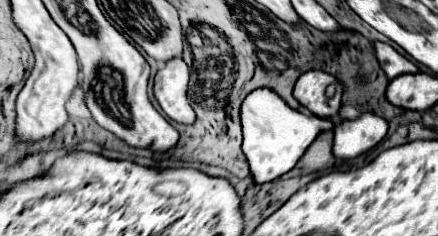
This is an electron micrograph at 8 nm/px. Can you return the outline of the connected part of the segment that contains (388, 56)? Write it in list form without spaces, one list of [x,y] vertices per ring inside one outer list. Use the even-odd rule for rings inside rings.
[[[373,43],[373,49],[375,49],[375,57],[377,61],[381,63],[385,75],[389,79],[395,79],[397,75],[403,75],[403,73],[417,73],[417,65],[413,61],[409,61],[407,57],[399,55],[391,45],[387,43]]]

